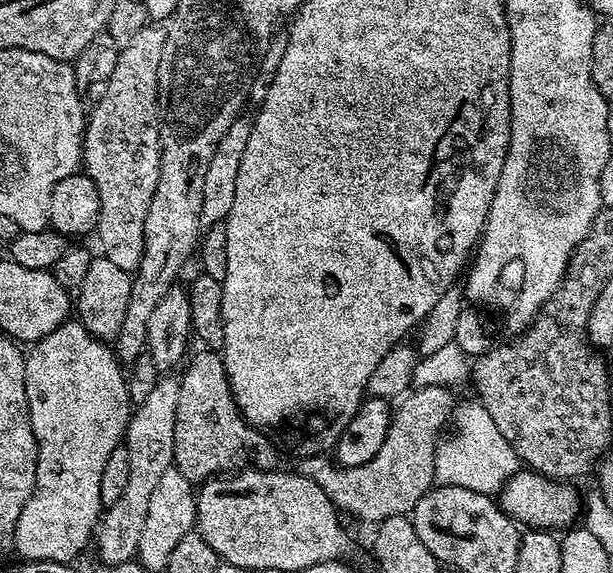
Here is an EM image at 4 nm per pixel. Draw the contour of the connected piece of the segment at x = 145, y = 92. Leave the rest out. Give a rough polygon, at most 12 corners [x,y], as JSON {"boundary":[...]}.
{"boundary":[[149,26],[91,105],[82,168],[99,251],[131,273],[160,173]]}

